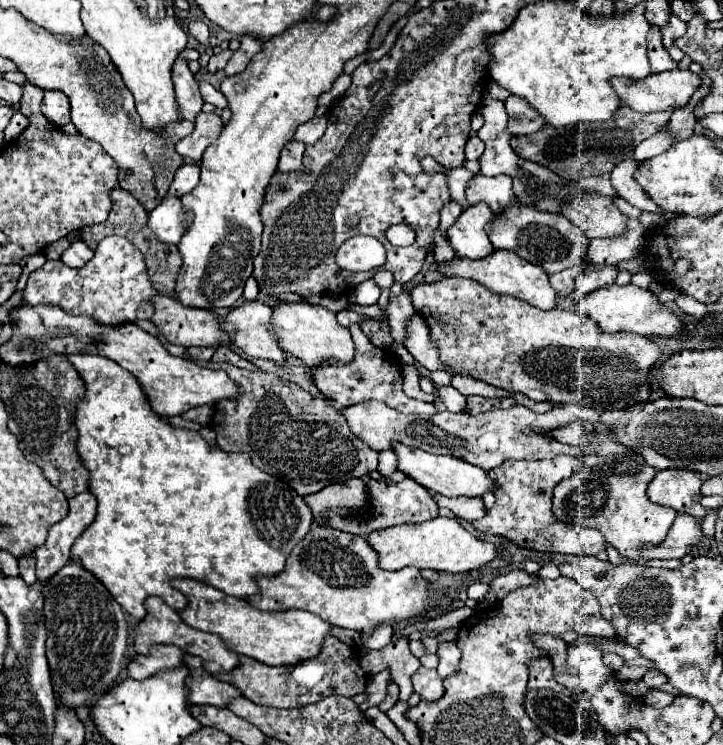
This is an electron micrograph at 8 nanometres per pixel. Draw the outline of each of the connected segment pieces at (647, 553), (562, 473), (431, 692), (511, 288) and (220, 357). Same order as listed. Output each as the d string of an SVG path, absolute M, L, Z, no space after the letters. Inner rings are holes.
M679 514L669 528L667 538L649 548L641 548L641 558L683 558L701 538L701 526L693 516Z
M557 456L551 460L505 460L501 466L489 472L489 478L495 480L495 506L485 512L483 518L473 522L473 528L487 536L503 536L513 544L537 552L557 552L557 554L597 554L605 550L605 538L595 528L585 526L567 526L551 512L553 488L563 478L571 478L579 464L575 456Z
M419 668L413 676L413 688L415 692L419 692L419 696L427 702L433 702L437 698L443 696L443 678L435 672L435 670L429 670L429 668Z
M493 250L491 256L485 256L481 260L469 260L469 258L459 258L455 256L453 260L449 260L445 266L439 264L437 268L439 274L443 276L459 276L459 278L473 278L477 282L481 282L483 286L487 286L491 292L497 294L509 294L515 296L523 302L529 302L531 306L537 306L539 310L551 310L557 304L557 294L549 284L549 276L543 272L543 268L519 258L515 252L511 250Z
M221 346L221 348L213 354L211 360L213 360L213 362L229 362L229 364L233 364L233 366L237 366L237 368L245 368L245 370L257 370L255 364L251 364L249 360L237 356L229 346Z

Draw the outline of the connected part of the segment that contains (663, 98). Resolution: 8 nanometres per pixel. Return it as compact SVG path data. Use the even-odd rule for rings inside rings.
M681 68L659 72L659 74L649 74L645 80L611 78L609 82L613 90L617 92L617 96L621 98L621 102L637 112L659 112L667 108L675 108L675 110L683 108L693 96L693 92L701 86L701 78L697 74L693 74L691 70L681 70Z

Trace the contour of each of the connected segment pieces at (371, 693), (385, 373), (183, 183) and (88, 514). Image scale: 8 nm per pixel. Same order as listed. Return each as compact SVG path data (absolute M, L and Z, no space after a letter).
M383 670L383 672L379 672L379 674L375 674L375 676L371 676L371 678L369 678L367 688L365 688L367 700L359 706L359 708L361 708L361 712L365 712L367 708L377 706L377 704L381 704L381 702L385 700L385 696L387 696L387 684L389 684L389 679L390 672L387 672L387 670Z
M351 324L349 332L351 332L351 338L355 342L355 358L351 362L343 364L343 362L325 360L317 368L311 368L313 382L325 398L333 400L339 406L353 406L353 404L359 404L365 400L379 400L379 402L385 402L387 406L391 406L403 414L429 414L431 416L437 412L437 408L433 404L405 396L405 392L401 390L401 384L403 384L401 360L391 348L377 348L363 334L361 324Z
M197 160L191 166L181 166L177 170L175 180L173 180L173 184L171 184L167 194L171 194L171 196L185 196L187 192L191 192L197 186L197 182L199 182L199 172L201 172L199 168L201 168L201 160Z
M83 492L69 498L69 514L49 528L49 536L43 546L35 548L37 558L37 578L47 582L55 572L59 572L69 562L69 550L75 538L95 520L97 500L93 494Z

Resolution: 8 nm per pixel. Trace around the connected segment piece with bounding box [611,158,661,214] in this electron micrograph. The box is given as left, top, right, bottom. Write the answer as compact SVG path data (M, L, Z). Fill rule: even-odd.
M625 158L617 168L613 168L611 172L611 184L617 190L617 194L621 198L625 198L631 206L637 206L639 210L647 210L647 212L657 212L661 214L661 210L657 208L657 204L647 196L647 192L635 182L633 174L637 170L637 162L633 158Z

